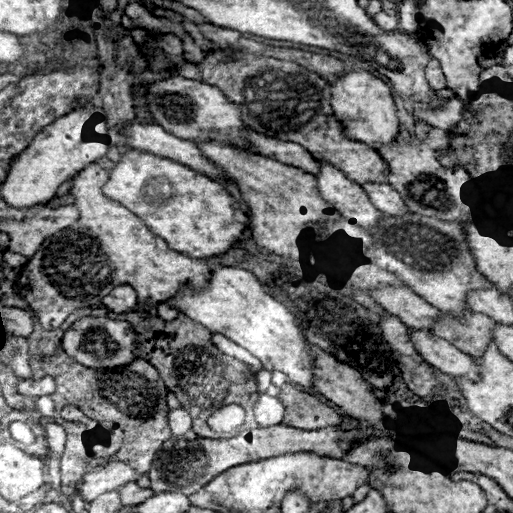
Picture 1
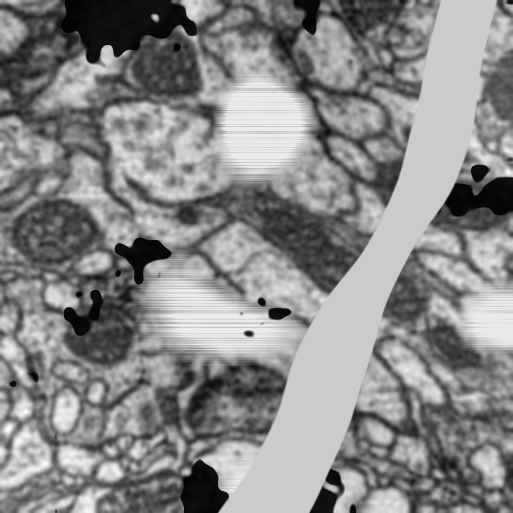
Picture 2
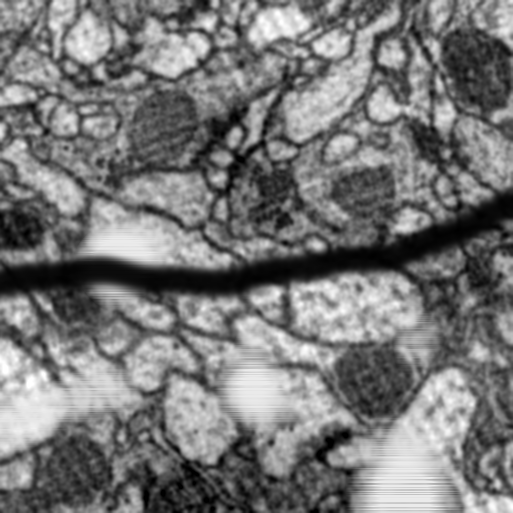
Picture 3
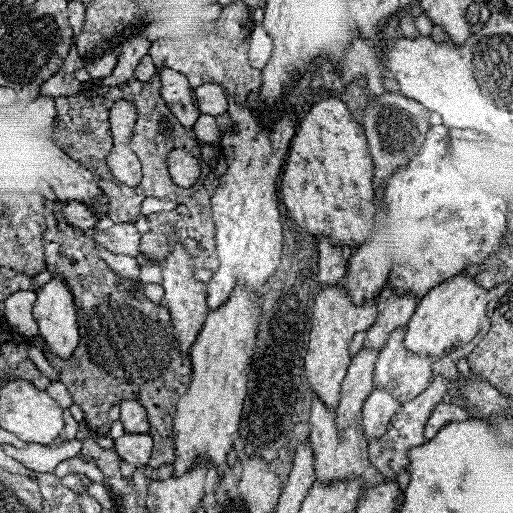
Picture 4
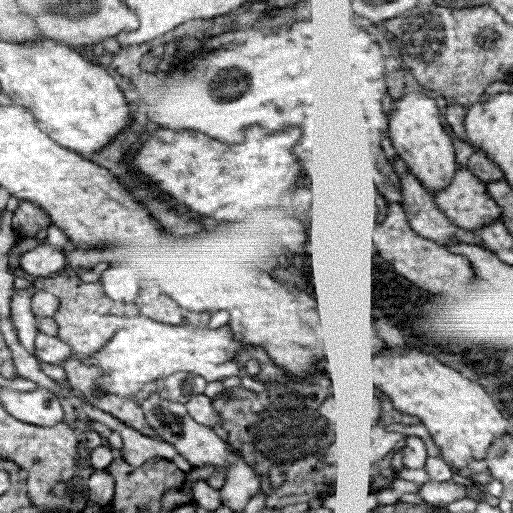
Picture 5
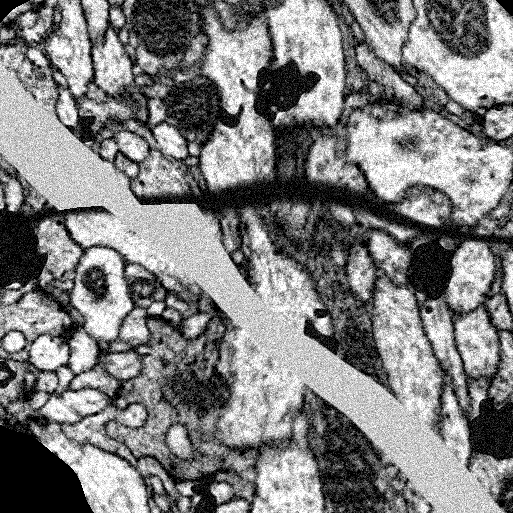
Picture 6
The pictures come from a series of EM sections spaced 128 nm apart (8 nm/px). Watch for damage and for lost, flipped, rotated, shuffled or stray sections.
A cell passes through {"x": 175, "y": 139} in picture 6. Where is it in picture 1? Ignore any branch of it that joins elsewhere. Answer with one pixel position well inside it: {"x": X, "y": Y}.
{"x": 123, "y": 298}

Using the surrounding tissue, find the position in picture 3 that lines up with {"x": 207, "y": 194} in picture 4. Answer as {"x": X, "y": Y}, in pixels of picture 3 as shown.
{"x": 305, "y": 237}

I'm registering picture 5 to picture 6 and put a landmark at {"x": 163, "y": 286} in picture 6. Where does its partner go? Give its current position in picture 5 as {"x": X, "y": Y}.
{"x": 201, "y": 373}

